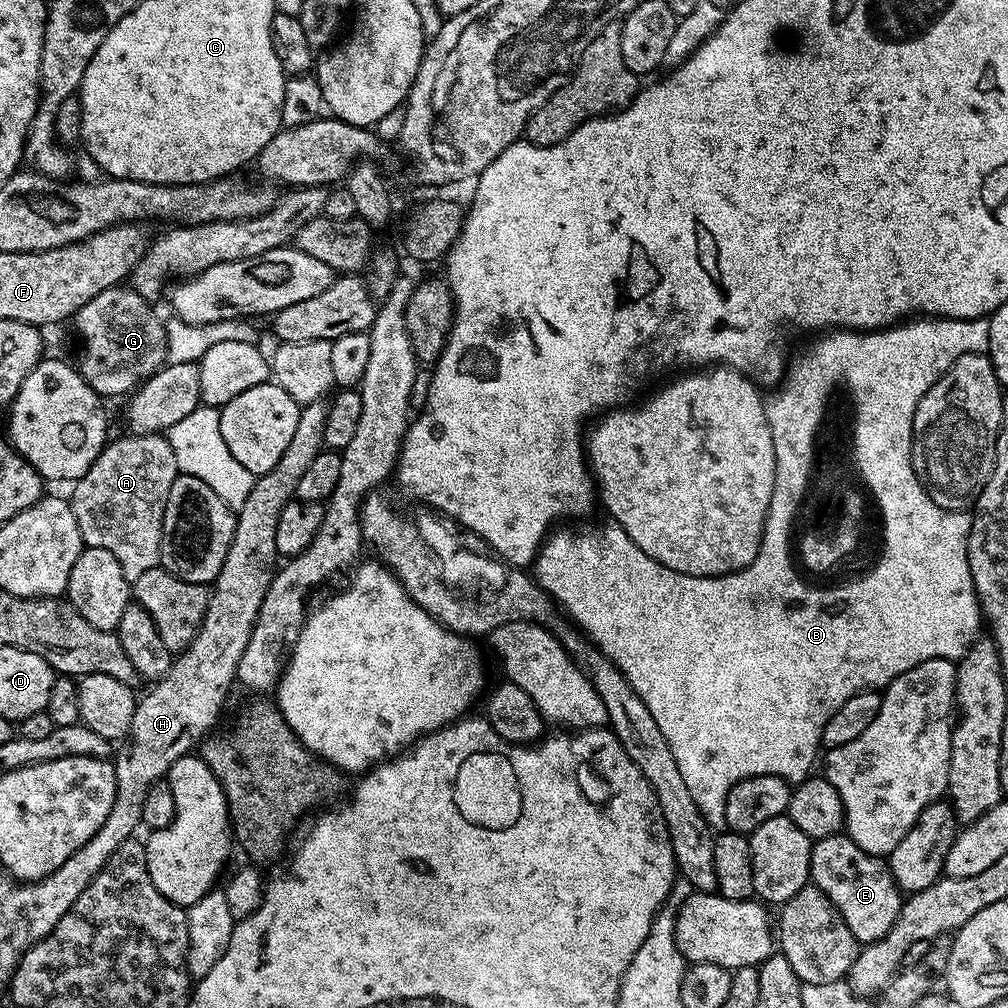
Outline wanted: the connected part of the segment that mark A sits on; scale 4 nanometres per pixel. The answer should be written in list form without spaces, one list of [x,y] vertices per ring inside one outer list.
[[[124,434],[121,440],[114,440],[105,443],[90,470],[75,481],[70,503],[85,545],[110,550],[118,558],[122,574],[129,582],[135,582],[160,563],[166,498],[178,469],[167,435]]]

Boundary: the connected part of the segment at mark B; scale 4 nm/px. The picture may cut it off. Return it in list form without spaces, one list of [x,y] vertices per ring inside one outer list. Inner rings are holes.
[[[912,318],[907,322],[894,324],[891,328],[832,330],[827,333],[827,336],[828,340],[814,341],[812,349],[799,357],[802,361],[802,374],[798,378],[786,378],[782,387],[776,390],[781,392],[774,393],[772,400],[770,396],[766,404],[776,455],[776,481],[773,494],[775,501],[772,503],[772,508],[776,512],[792,512],[792,520],[788,520],[788,540],[784,540],[784,548],[788,548],[788,552],[766,552],[759,549],[750,566],[725,576],[678,574],[654,562],[654,558],[647,556],[619,524],[608,522],[605,528],[557,527],[541,544],[534,561],[536,583],[543,587],[556,604],[571,617],[575,627],[596,643],[593,644],[595,651],[609,656],[616,663],[618,670],[622,670],[622,674],[638,694],[638,698],[646,702],[646,710],[654,714],[654,722],[658,722],[658,730],[662,730],[666,742],[670,742],[670,750],[674,750],[674,762],[678,762],[678,771],[682,773],[682,778],[686,782],[686,790],[690,790],[690,798],[694,798],[694,806],[698,806],[702,818],[706,818],[706,822],[716,834],[728,828],[726,798],[738,782],[751,776],[777,776],[788,781],[789,785],[795,786],[808,779],[813,771],[812,763],[815,760],[817,763],[818,753],[822,748],[826,722],[834,714],[834,710],[838,710],[838,706],[842,706],[842,702],[849,700],[855,692],[883,690],[897,676],[906,674],[906,670],[927,660],[958,662],[971,650],[982,632],[982,613],[974,590],[974,582],[970,578],[968,561],[968,539],[972,517],[968,512],[951,512],[932,501],[912,465],[912,427],[914,410],[918,402],[928,393],[930,386],[934,386],[934,382],[938,382],[938,378],[942,378],[942,374],[950,370],[956,359],[962,358],[962,354],[971,352],[987,353],[990,338],[988,320]],[[842,460],[860,460],[860,464],[864,464],[864,476],[868,476],[868,480],[872,480],[872,488],[880,492],[880,504],[884,504],[884,516],[888,516],[888,536],[886,536],[886,522],[874,516],[864,504],[858,504],[856,512],[846,520],[848,534],[842,536],[840,540],[836,540],[826,528],[824,524],[826,508],[844,494],[844,480],[804,480],[803,476],[842,476]]]

